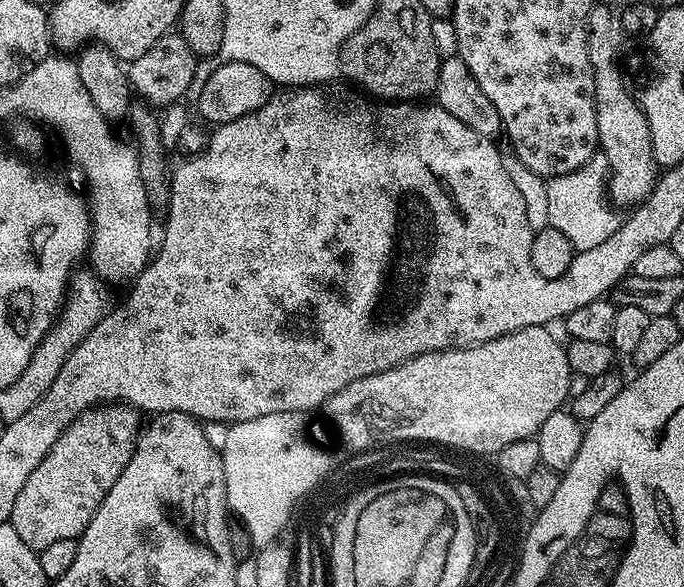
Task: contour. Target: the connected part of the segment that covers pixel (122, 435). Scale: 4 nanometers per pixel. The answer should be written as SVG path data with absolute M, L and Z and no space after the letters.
M111 402L86 409L66 426L46 458L34 466L34 474L26 478L26 486L14 502L10 526L18 530L18 538L26 546L39 554L50 542L79 540L98 506L102 506L102 498L110 494L110 486L118 482L118 474L126 470L142 431L140 419L141 413L132 405Z

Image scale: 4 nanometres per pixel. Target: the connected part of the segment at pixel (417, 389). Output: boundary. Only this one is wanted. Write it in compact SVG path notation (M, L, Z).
M530 326L522 330L514 330L502 338L494 338L490 342L475 344L473 348L448 348L444 352L427 352L421 356L404 360L390 370L382 370L378 374L358 378L358 382L350 382L350 386L338 390L324 404L327 408L332 408L331 417L332 421L335 421L336 431L341 433L345 439L348 439L348 444L354 445L356 453L375 449L381 442L402 442L398 440L424 442L420 440L433 440L436 444L449 444L452 450L464 449L469 453L495 454L502 451L506 446L510 446L510 442L535 437L536 433L540 431L542 422L546 422L546 418L550 418L550 414L561 411L569 399L568 386L574 373L572 367L568 365L565 345L563 343L559 344L548 332L551 331L547 327Z

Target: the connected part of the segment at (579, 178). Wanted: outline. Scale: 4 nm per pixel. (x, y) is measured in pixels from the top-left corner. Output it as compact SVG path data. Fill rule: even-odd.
M598 150L585 164L578 166L578 170L551 177L547 181L548 227L559 230L576 252L590 250L606 242L606 238L610 238L610 234L614 234L614 230L618 230L622 223L621 217L616 217L616 210L606 197L608 173L608 159Z

